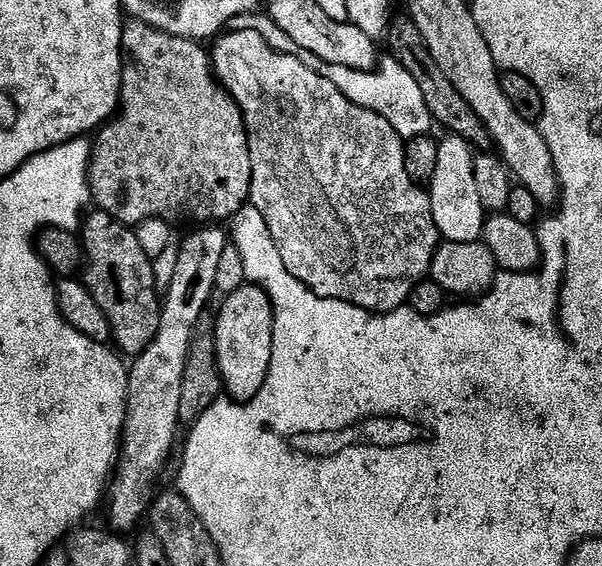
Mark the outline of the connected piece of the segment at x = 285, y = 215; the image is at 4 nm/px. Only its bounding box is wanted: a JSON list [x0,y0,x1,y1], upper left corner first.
[211,28,442,314]

